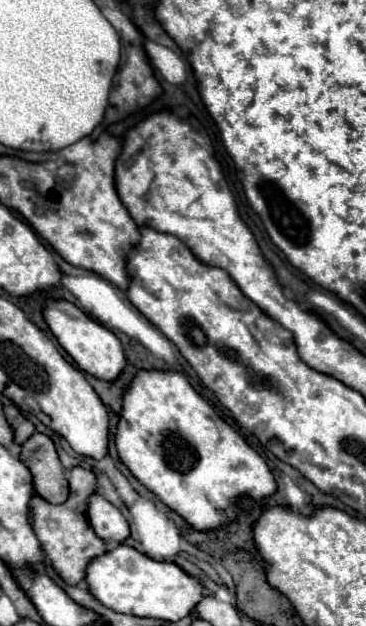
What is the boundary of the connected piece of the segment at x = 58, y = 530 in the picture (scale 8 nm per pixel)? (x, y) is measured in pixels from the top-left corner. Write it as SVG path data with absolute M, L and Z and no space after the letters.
M72 467L66 475L68 475L68 485L70 485L70 495L62 505L46 503L42 497L34 495L28 507L30 507L30 517L32 517L32 529L40 541L42 551L50 559L52 567L56 569L56 573L62 577L66 585L78 585L84 579L88 561L92 557L106 553L106 547L104 547L104 541L98 539L98 535L94 535L86 519L88 497L96 491L94 473L82 467Z

